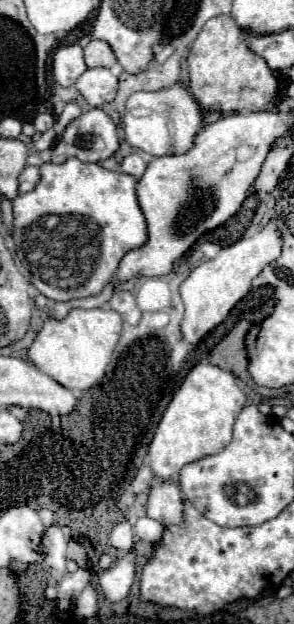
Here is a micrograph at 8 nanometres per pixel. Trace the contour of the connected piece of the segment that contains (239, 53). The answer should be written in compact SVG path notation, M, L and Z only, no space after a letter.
M231 16L211 18L189 48L189 84L193 96L211 112L259 112L277 94L277 78L267 62L241 42L241 32Z

